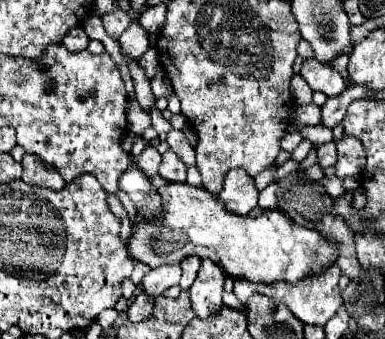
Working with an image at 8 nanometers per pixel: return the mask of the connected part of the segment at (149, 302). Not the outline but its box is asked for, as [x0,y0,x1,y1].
[128,291,154,323]

